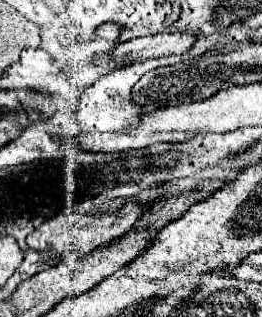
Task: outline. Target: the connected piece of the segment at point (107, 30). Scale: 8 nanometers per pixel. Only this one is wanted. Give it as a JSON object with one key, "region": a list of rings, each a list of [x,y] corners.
{"region":[[[103,23],[101,27],[95,29],[95,37],[103,37],[103,39],[117,39],[121,35],[121,25],[117,23]]]}

